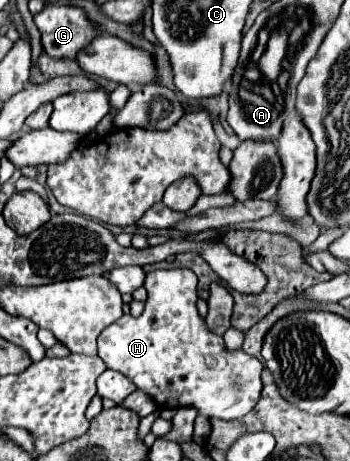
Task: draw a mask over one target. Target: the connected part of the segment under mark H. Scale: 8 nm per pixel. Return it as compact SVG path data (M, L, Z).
M158 269L146 275L144 289L148 291L144 313L134 319L122 315L112 327L106 327L98 337L98 355L104 363L126 375L138 389L148 393L162 409L196 407L208 419L238 419L246 415L260 399L262 363L244 351L226 351L224 339L208 331L196 309L198 277L190 269Z

